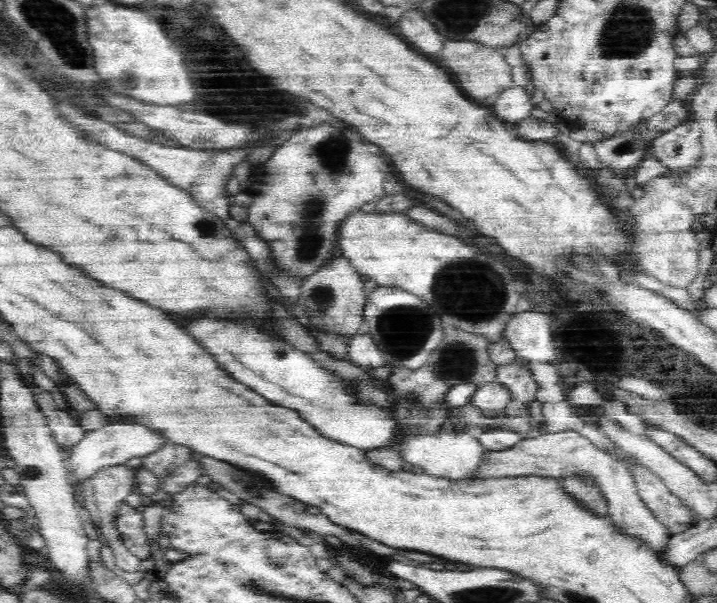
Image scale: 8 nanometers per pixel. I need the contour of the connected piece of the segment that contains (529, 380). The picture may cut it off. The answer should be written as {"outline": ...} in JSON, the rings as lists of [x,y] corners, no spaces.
{"outline":[[[522,358],[497,365],[496,380],[511,388],[515,399],[522,403],[534,400],[538,390],[538,384],[536,384],[536,379],[530,370],[528,360]]]}

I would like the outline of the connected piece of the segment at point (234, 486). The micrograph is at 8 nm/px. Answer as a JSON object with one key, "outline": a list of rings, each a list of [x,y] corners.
{"outline":[[[200,456],[200,461],[204,463],[204,467],[208,468],[208,474],[216,480],[216,482],[220,482],[224,488],[228,488],[230,492],[234,492],[234,494],[238,494],[242,503],[252,503],[256,506],[261,507],[265,512],[270,514],[274,520],[281,521],[290,526],[296,526],[296,528],[304,528],[304,530],[311,535],[320,534],[322,536],[326,536],[328,534],[337,536],[342,540],[342,542],[347,543],[349,545],[354,545],[359,548],[362,548],[363,551],[371,551],[380,556],[388,556],[390,560],[396,561],[406,561],[406,560],[416,560],[417,562],[442,562],[446,566],[454,566],[455,564],[449,564],[444,559],[439,557],[430,557],[428,554],[420,554],[415,551],[408,551],[402,549],[395,549],[391,546],[386,546],[380,544],[380,542],[375,541],[374,539],[364,537],[362,534],[355,533],[352,530],[343,529],[341,526],[335,525],[333,522],[330,522],[326,516],[322,513],[314,514],[314,516],[310,516],[303,512],[303,506],[305,503],[300,503],[296,501],[295,498],[290,496],[278,494],[274,492],[267,484],[264,484],[261,478],[255,477],[253,474],[247,473],[245,470],[240,470],[231,464],[228,464],[224,461],[219,461],[218,459],[206,456]]]}

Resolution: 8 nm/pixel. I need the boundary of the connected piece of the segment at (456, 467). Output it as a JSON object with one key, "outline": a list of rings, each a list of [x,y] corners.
{"outline":[[[461,427],[446,433],[440,432],[422,438],[410,438],[406,444],[406,462],[411,463],[418,470],[428,471],[428,474],[446,475],[450,478],[470,477],[471,471],[478,462],[478,457],[483,453],[478,441]]]}

